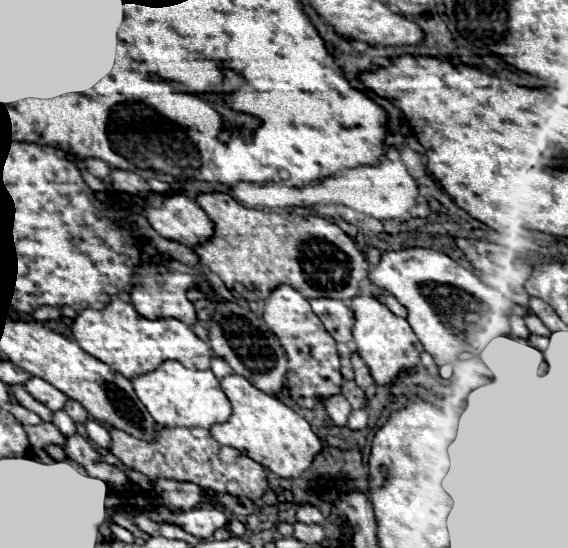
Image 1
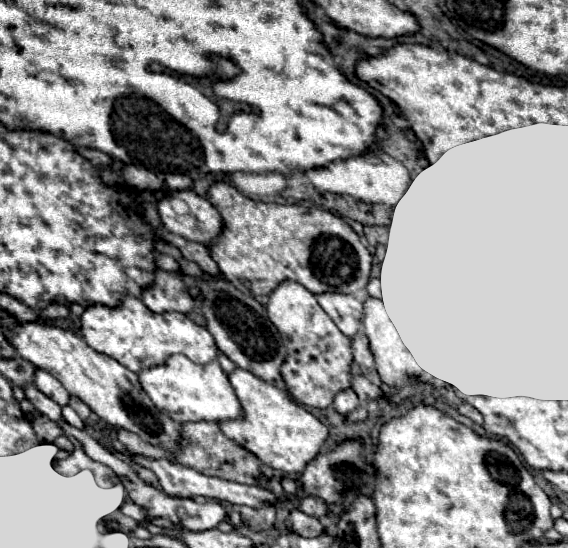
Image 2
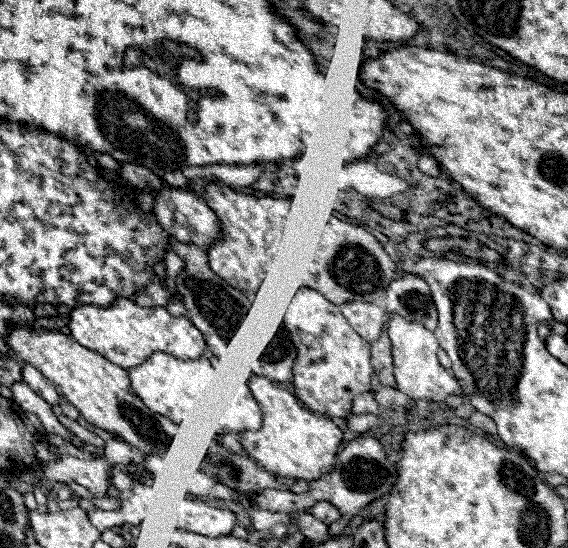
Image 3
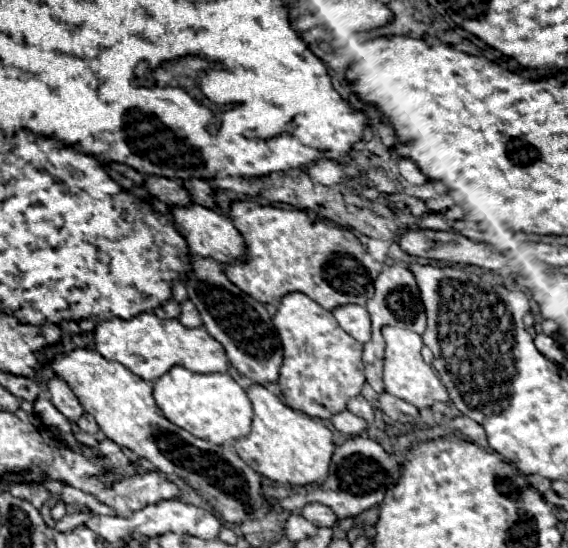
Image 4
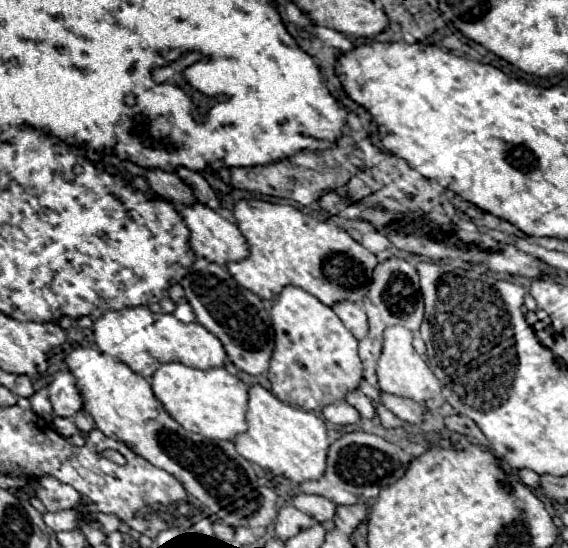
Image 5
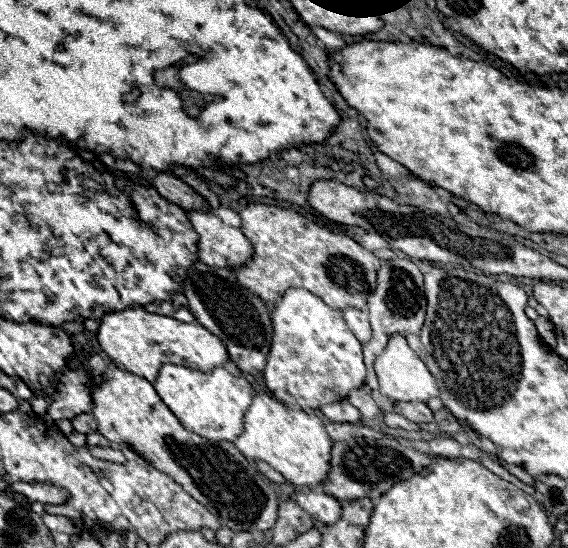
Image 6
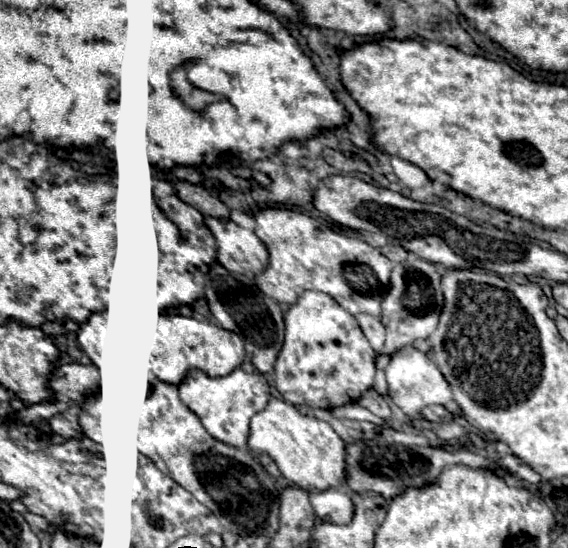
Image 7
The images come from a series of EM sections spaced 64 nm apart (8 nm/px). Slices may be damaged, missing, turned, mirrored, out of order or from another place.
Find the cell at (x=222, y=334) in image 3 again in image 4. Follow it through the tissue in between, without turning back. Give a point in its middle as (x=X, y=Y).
(x=242, y=325)

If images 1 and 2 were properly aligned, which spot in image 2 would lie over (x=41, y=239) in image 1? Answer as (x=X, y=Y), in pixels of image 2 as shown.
(x=44, y=231)

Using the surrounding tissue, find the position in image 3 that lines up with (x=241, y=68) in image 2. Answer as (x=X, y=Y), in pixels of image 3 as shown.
(x=212, y=58)

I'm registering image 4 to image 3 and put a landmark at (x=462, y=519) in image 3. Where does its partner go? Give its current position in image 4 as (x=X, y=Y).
(x=453, y=521)

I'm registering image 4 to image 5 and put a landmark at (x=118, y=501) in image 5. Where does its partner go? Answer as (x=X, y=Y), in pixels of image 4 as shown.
(x=123, y=508)

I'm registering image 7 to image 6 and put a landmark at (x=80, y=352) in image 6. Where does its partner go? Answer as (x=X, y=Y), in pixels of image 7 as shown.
(x=56, y=351)

